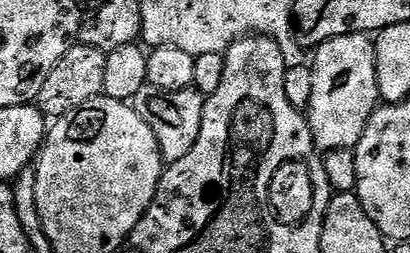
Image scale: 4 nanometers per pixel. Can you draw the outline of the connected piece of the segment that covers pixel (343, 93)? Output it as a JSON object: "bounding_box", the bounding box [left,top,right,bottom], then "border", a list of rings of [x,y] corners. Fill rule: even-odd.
{"bounding_box":[306,32,381,149],"border":[[[362,32],[339,36],[321,44],[313,56],[316,57],[310,60],[310,67],[314,74],[314,94],[310,94],[306,119],[315,147],[355,149],[381,103],[373,37]]]}

